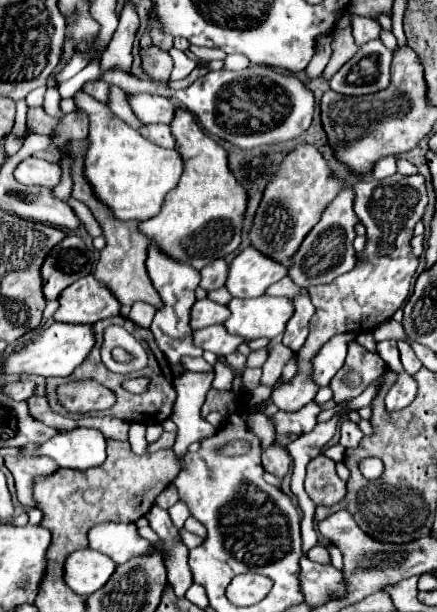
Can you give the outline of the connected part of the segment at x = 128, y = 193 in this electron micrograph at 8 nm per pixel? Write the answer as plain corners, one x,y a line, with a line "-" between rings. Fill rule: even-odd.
79,91
74,102
77,107
89,115
89,135
87,139
91,139
91,147
87,147
87,163
83,163
83,175
87,175
87,183
91,183
91,187
95,187
95,195
99,195
99,199
103,199
103,203
107,203
107,207
111,207
111,213
117,219
149,219
153,215
159,213
163,197
167,195
167,191
171,191
183,171
183,163
181,157
175,149
163,149
157,147
155,143
151,143
149,139
141,137
139,131
131,129
123,119
119,119
114,115
106,105
90,96
87,93

